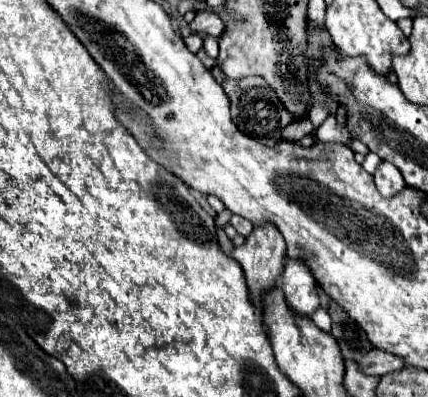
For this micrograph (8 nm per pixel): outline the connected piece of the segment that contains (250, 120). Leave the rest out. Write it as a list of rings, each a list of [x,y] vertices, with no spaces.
[[[199,50],[197,56],[199,56],[199,60],[211,70],[211,74],[215,76],[215,80],[217,80],[217,82],[223,82],[223,90],[225,90],[225,94],[227,94],[229,100],[231,100],[231,118],[233,118],[233,122],[237,124],[237,128],[239,128],[243,134],[247,134],[247,136],[251,136],[251,138],[263,142],[265,146],[275,146],[275,144],[279,144],[279,140],[281,140],[281,130],[283,130],[287,124],[291,124],[293,116],[283,108],[283,104],[279,104],[279,98],[277,98],[275,92],[267,86],[267,82],[265,82],[263,78],[259,78],[259,76],[249,76],[249,78],[243,78],[243,80],[229,80],[229,78],[225,78],[225,74],[219,70],[219,66],[215,64],[215,60],[211,60],[203,50]]]

